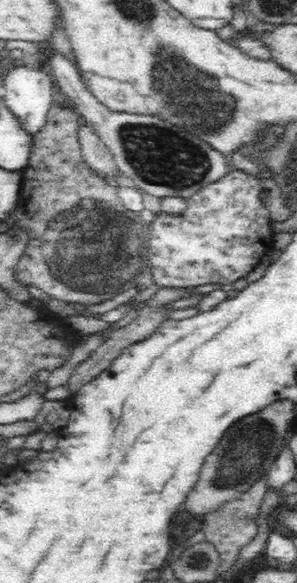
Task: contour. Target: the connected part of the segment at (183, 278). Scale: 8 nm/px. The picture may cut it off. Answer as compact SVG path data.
M230 172L218 186L206 186L200 194L186 200L188 210L182 216L168 216L157 210L157 219L154 219L150 229L150 260L153 280L159 287L198 287L201 284L219 283L231 284L238 278L246 277L262 260L262 257L271 250L273 233L269 210L262 207L258 192L260 180L254 180L253 175L242 172Z

